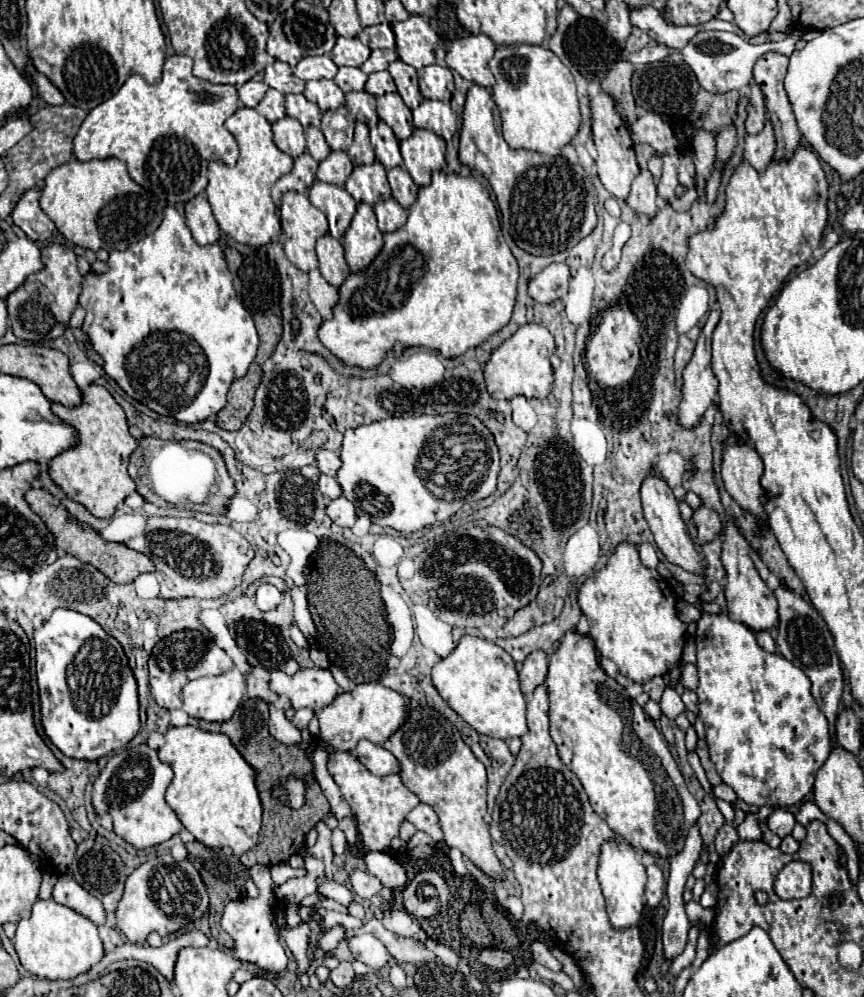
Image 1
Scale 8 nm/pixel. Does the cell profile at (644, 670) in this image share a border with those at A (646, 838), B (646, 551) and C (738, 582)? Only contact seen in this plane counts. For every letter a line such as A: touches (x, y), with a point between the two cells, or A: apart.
A: touches (593, 644)
B: touches (641, 560)
C: apart

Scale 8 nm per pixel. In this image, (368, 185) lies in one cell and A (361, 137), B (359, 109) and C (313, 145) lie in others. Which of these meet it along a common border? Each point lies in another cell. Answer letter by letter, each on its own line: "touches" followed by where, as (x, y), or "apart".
A: touches (365, 164)
B: apart
C: apart

